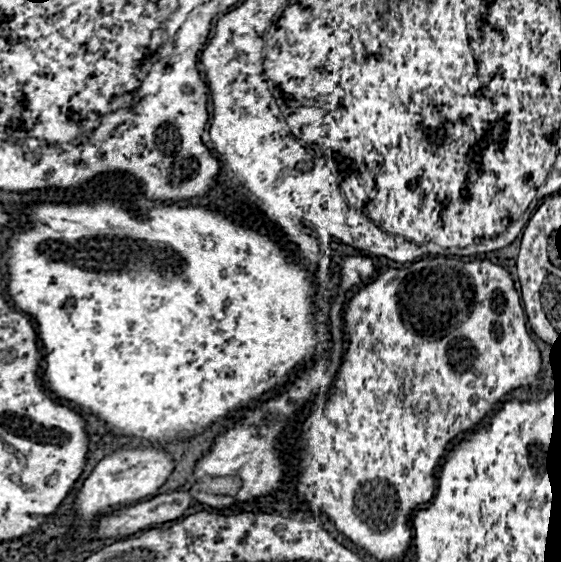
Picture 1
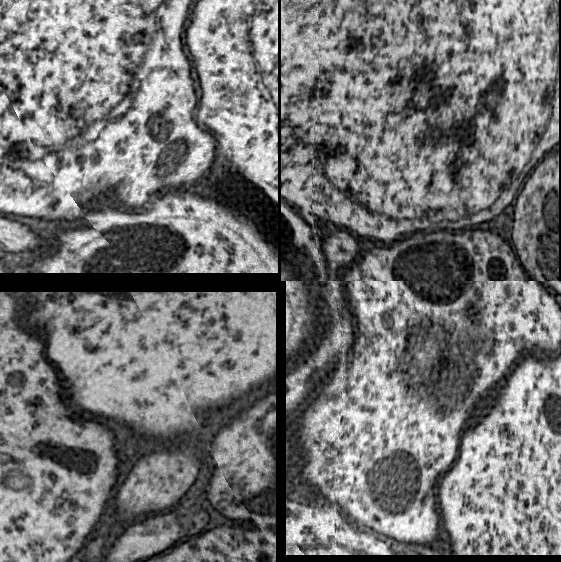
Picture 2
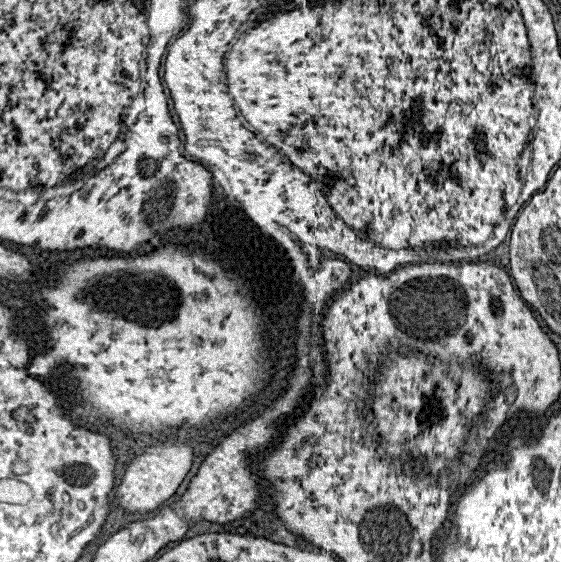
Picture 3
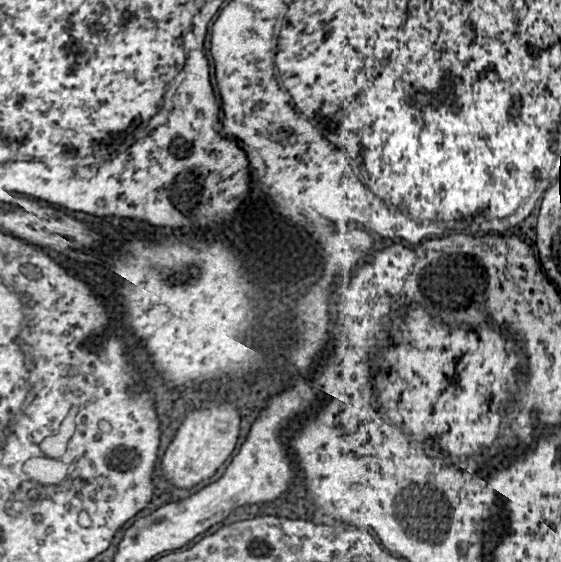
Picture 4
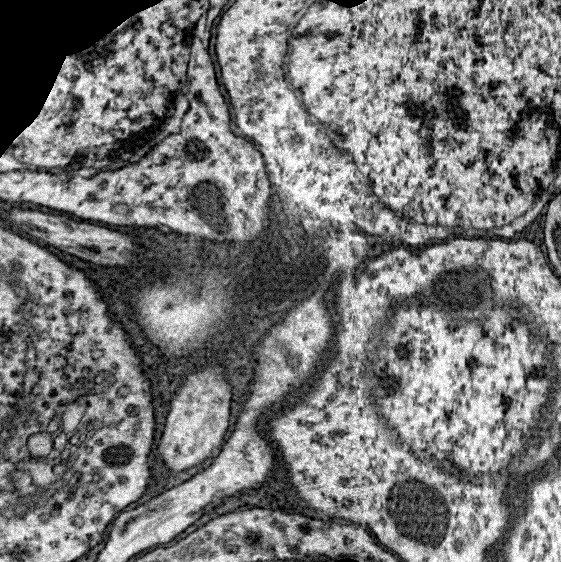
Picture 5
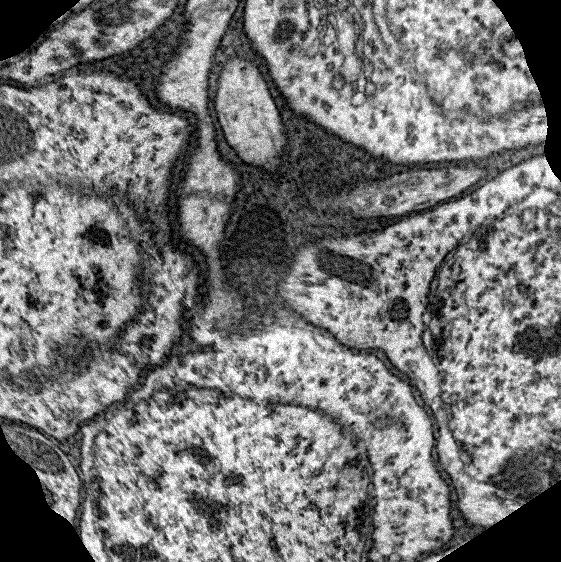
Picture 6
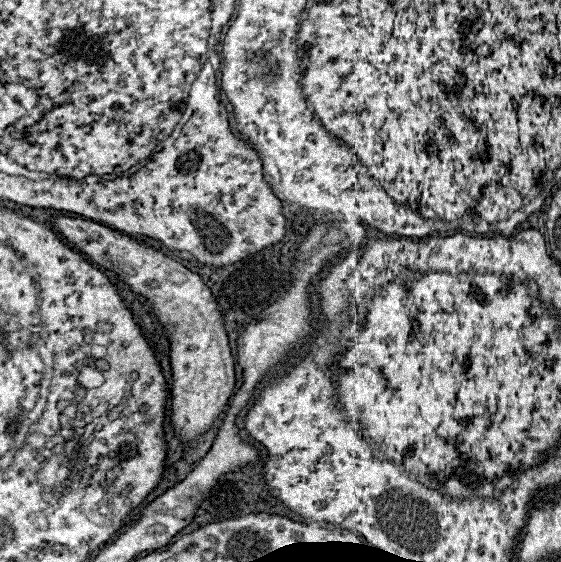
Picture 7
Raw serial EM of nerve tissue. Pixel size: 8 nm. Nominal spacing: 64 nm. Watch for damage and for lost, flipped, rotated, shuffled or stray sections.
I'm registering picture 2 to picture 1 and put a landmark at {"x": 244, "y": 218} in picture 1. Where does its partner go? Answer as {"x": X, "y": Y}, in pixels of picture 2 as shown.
{"x": 233, "y": 191}

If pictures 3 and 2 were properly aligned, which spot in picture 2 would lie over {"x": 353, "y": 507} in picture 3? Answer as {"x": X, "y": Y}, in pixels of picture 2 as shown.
{"x": 363, "y": 461}

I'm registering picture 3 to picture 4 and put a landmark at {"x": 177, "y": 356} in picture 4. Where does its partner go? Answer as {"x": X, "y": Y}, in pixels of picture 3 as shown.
{"x": 128, "y": 380}

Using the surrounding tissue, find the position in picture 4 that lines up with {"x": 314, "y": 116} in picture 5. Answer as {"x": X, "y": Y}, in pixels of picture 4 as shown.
{"x": 304, "y": 109}

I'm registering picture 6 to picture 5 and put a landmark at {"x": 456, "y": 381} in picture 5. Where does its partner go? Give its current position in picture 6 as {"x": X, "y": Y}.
{"x": 37, "y": 277}

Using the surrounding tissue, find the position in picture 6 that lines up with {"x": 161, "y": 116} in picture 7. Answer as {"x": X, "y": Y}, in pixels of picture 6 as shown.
{"x": 443, "y": 328}

